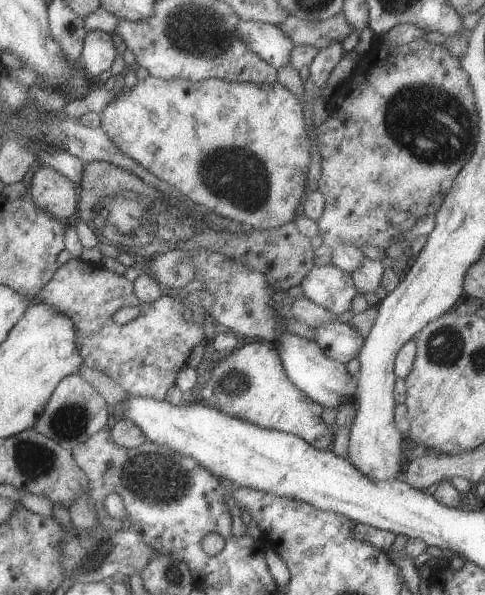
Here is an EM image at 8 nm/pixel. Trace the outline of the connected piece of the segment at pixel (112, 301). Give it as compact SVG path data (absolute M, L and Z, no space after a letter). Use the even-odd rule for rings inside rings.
M73 257L61 265L36 300L56 306L75 321L85 365L108 374L136 397L164 401L179 370L187 366L191 350L203 344L205 338L201 323L186 319L187 307L181 296L163 296L152 304L141 303L129 278L80 258ZM135 306L141 307L137 318L124 325L115 322L113 316L119 308Z

